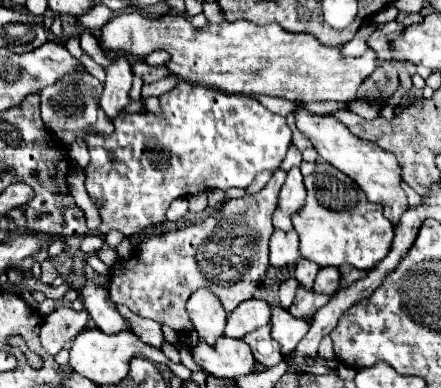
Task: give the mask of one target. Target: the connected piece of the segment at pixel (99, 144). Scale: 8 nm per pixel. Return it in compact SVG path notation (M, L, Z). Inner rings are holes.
M181 80L159 100L159 116L151 112L123 112L117 116L117 120L113 120L113 134L101 136L97 132L87 132L85 136L85 144L91 154L91 162L85 168L85 190L91 202L97 206L101 218L97 232L103 236L111 230L119 230L123 236L131 238L145 232L147 228L163 224L167 220L165 212L169 204L177 198L215 188L247 188L261 170L277 170L291 144L291 128L287 126L285 118L269 112L251 96L229 96L213 88Z

